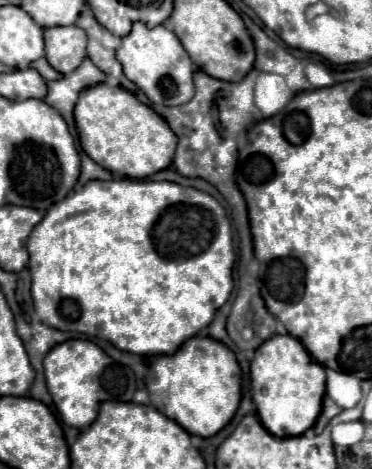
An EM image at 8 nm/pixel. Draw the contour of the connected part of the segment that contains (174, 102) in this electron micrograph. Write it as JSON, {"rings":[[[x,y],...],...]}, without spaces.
{"rings":[[[136,22],[128,36],[122,38],[122,46],[116,50],[116,58],[120,58],[124,76],[134,82],[152,104],[160,106],[180,106],[190,102],[194,96],[194,64],[188,58],[186,50],[180,46],[180,40],[172,30],[164,26],[148,28]]]}

